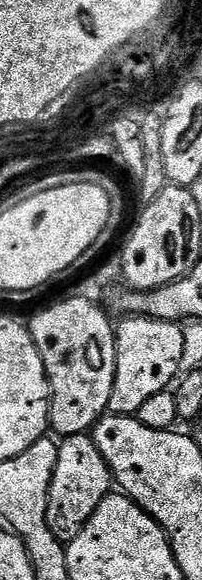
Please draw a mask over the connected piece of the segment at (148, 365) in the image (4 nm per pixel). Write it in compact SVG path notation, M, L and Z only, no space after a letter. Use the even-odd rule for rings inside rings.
M146 315L124 318L115 325L115 378L107 408L115 415L135 415L152 395L168 392L180 376L185 335L183 325L178 321L162 321Z

